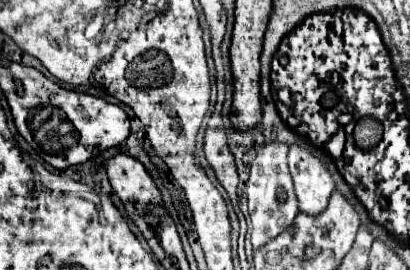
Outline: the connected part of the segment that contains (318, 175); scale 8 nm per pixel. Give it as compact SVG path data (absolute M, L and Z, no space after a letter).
M293 144L289 150L289 170L295 182L299 210L313 216L315 212L323 212L331 192L335 190L327 166L307 148Z

